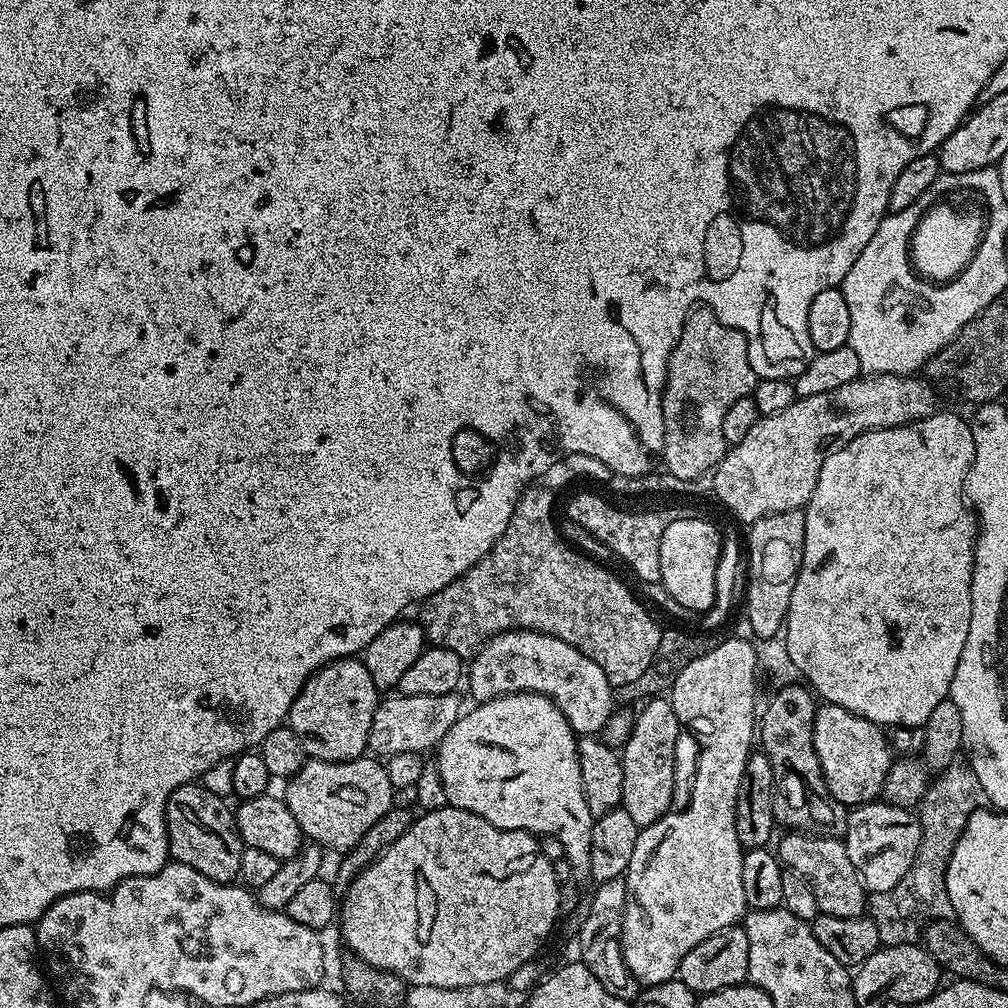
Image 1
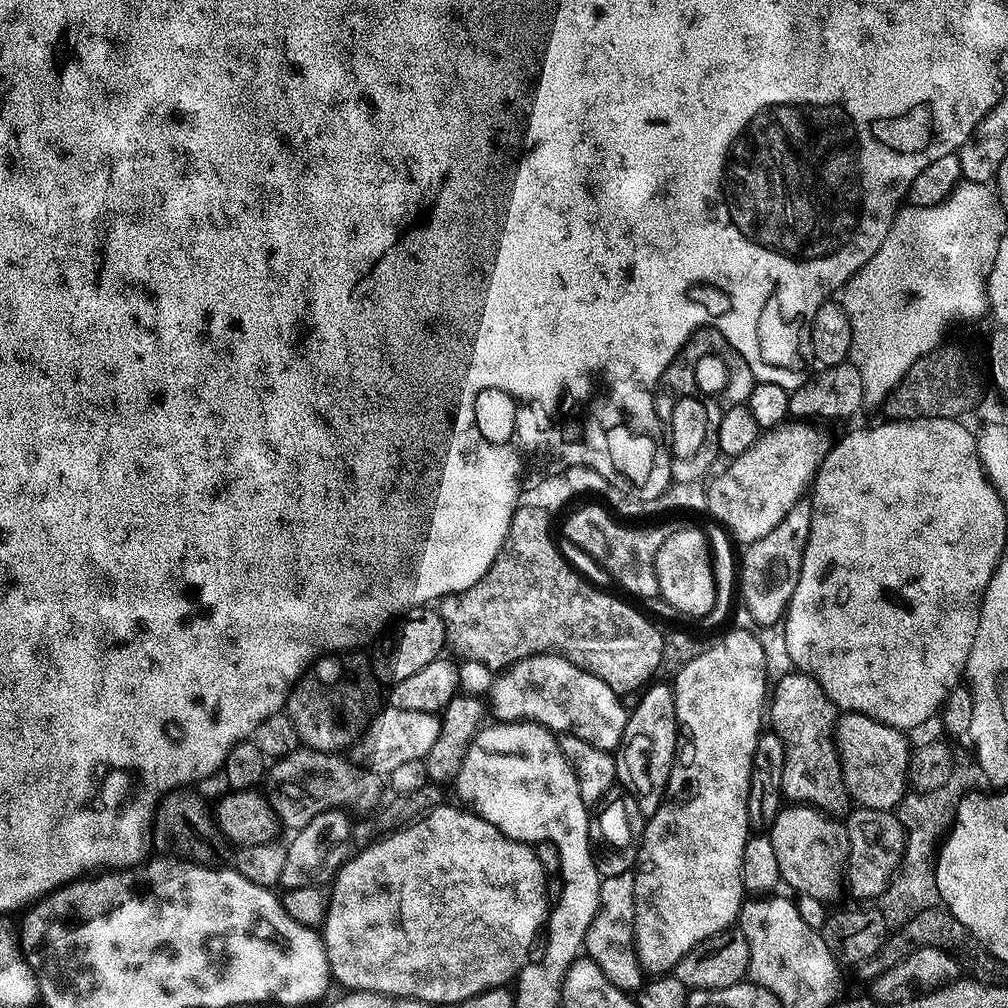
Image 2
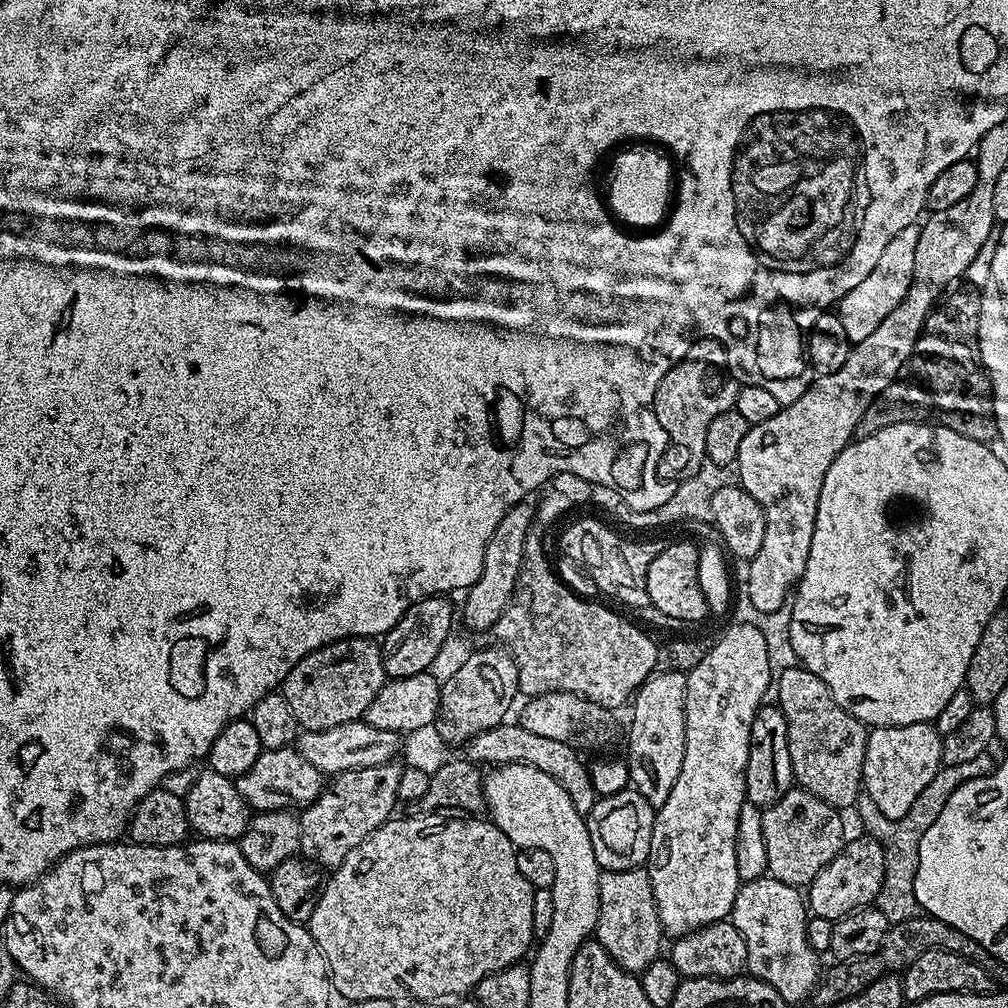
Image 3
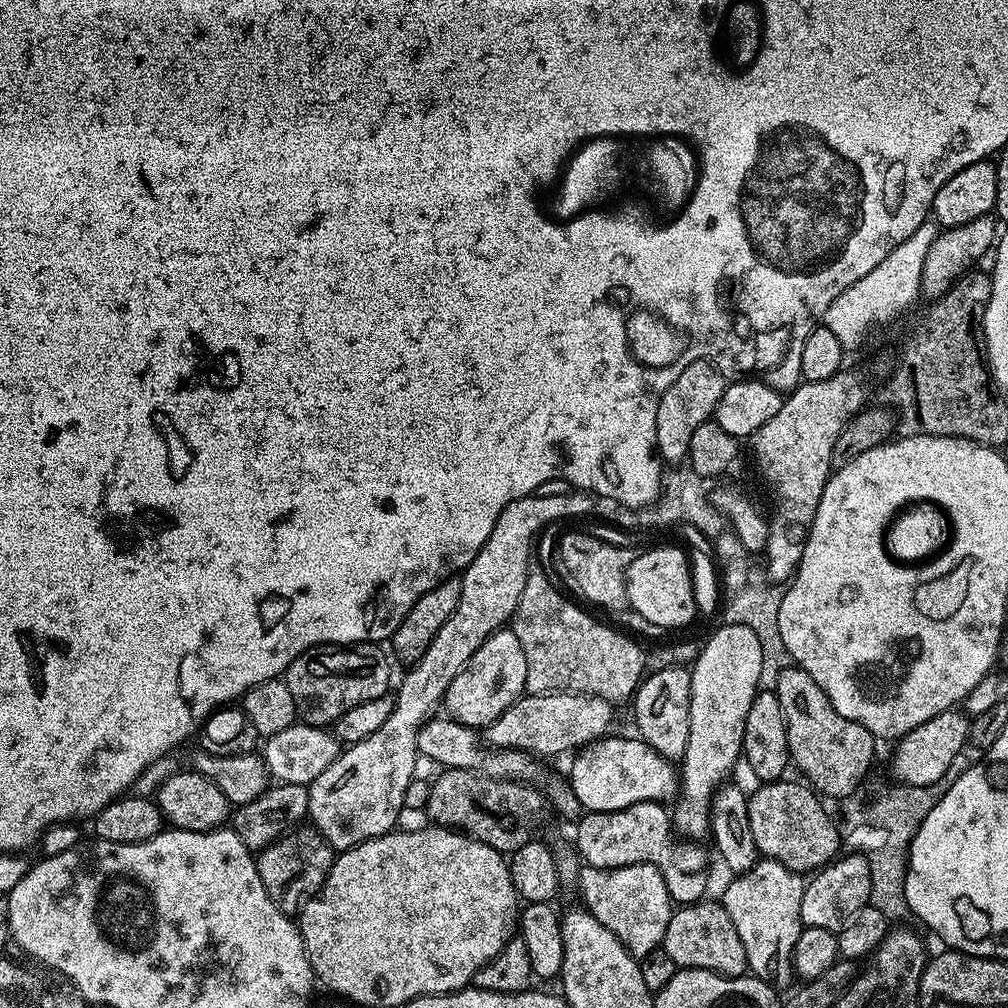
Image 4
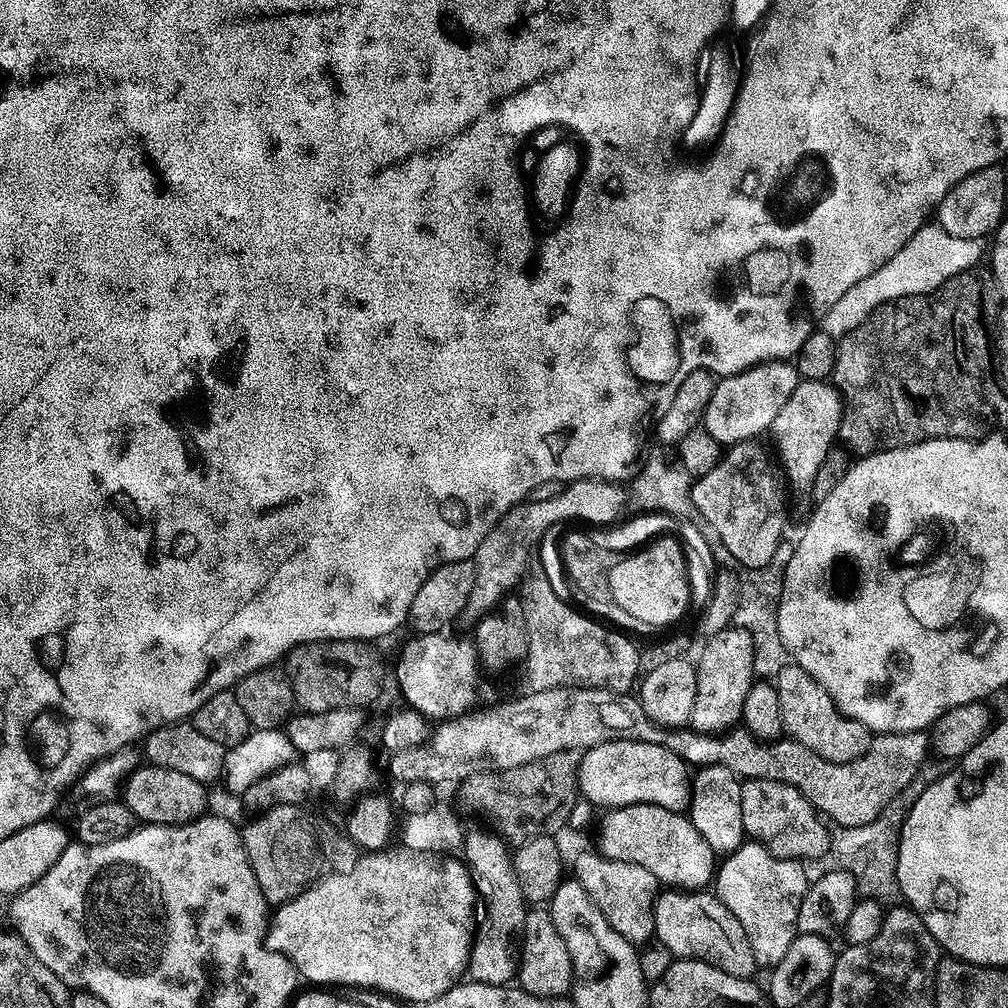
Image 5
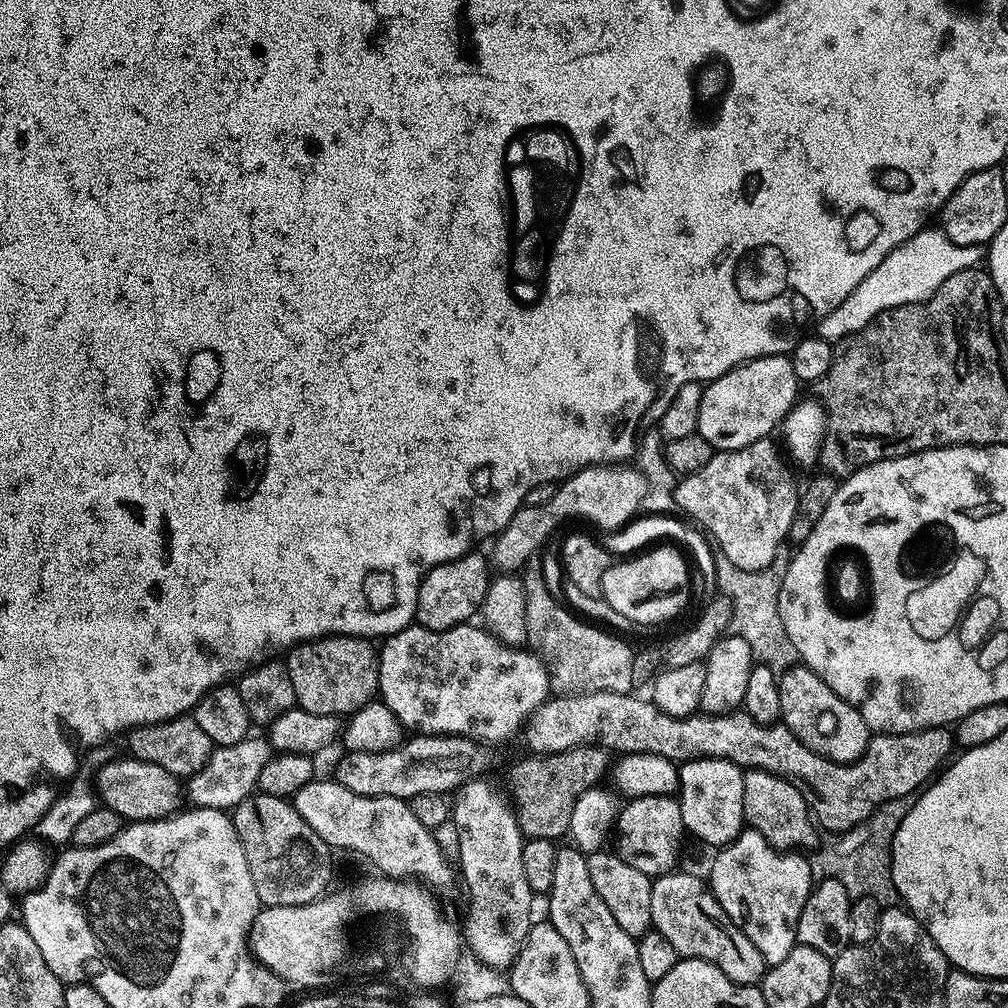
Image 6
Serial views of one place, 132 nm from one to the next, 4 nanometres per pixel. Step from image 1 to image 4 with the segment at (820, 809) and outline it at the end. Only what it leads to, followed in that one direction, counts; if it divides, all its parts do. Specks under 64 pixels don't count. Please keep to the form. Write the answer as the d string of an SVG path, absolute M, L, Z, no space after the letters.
M790 666L778 674L774 689L786 718L788 755L794 768L821 797L848 796L864 780L876 756L877 737L866 726L842 718L826 698L822 686L806 674L806 670Z

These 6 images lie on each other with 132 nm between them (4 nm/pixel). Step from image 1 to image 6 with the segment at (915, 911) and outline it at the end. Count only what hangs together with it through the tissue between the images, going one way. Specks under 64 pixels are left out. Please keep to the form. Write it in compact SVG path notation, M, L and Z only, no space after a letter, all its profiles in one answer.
M911 792L902 798L894 798L880 805L867 820L855 824L850 831L837 835L824 848L820 856L820 868L825 877L842 882L854 898L872 896L882 906L892 906L898 897L892 877L892 843L896 828L902 826L902 818L910 814L917 793Z

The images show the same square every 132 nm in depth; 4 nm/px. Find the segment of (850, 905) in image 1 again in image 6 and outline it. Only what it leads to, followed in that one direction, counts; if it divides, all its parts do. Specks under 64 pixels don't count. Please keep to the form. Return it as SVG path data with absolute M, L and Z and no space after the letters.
M759 770L745 771L742 810L745 825L751 831L762 834L762 838L766 838L770 846L781 850L808 850L804 848L812 848L816 844L818 828L808 810L808 803L794 786L790 786L790 782L774 774Z

